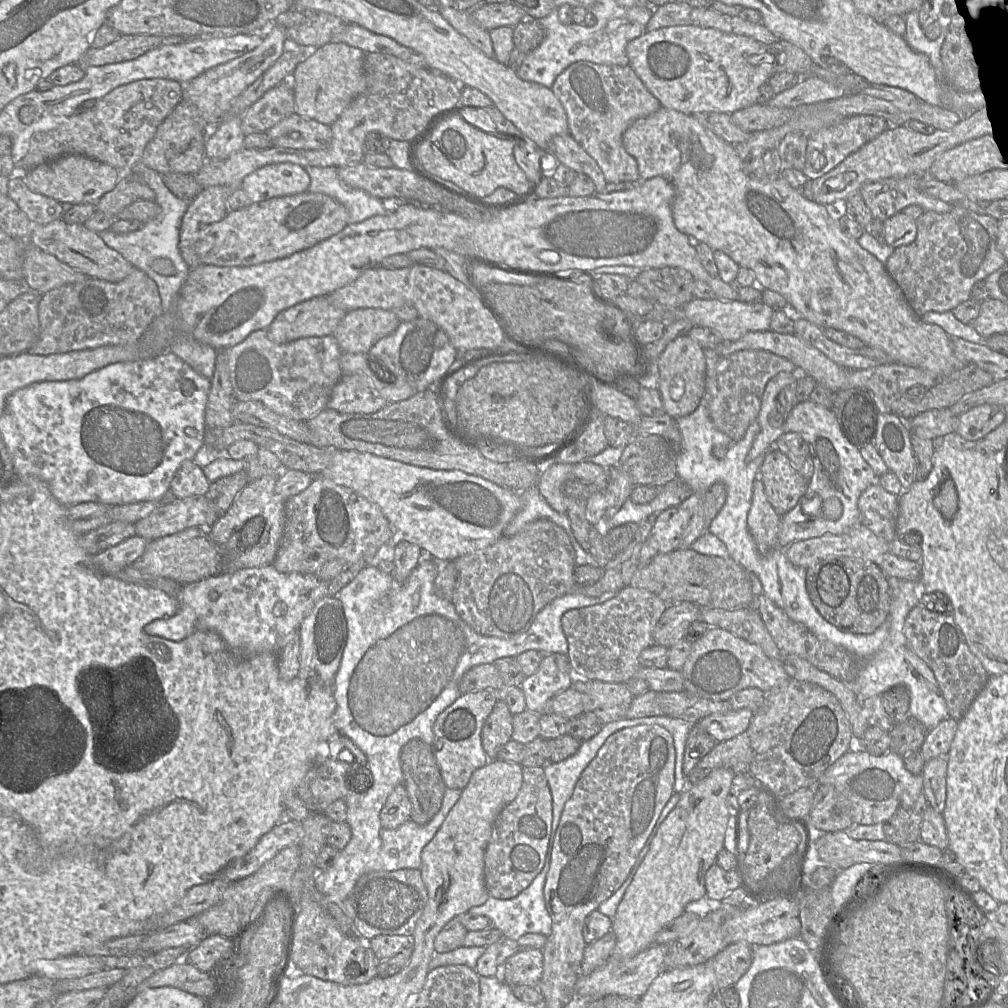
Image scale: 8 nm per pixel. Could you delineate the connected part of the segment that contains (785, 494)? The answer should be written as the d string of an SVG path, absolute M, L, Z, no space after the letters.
M774 447L766 452L758 479L764 484L768 501L781 517L792 510L798 500L806 494L808 480L793 466L786 454Z

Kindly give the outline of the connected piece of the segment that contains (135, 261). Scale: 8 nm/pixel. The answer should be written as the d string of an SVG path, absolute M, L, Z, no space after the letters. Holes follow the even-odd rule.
M142 162L136 164L128 173L142 179L155 192L154 201L161 208L160 214L155 219L144 223L138 230L130 233L118 234L108 229L97 234L109 247L119 252L134 267L144 271L156 283L162 303L161 311L167 311L174 305L190 270L179 250L181 221L189 202L176 197L165 185L162 175ZM158 258L170 259L175 267L175 274L164 276L157 273L153 268L153 262Z

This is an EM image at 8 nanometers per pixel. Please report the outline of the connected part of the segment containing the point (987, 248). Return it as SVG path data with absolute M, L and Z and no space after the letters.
M961 204L953 205L947 213L926 211L917 220L917 238L905 246L895 248L885 263L889 275L901 288L909 305L922 317L928 312L952 311L959 304L971 298L973 286L1007 265L1006 259L997 247L999 221L987 214L977 214Z

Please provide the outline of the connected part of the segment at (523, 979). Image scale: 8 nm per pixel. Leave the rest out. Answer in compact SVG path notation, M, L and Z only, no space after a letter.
M528 949L515 953L500 967L501 977L511 987L537 986L543 973L543 951Z

